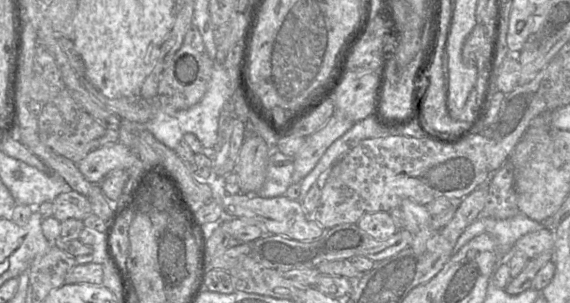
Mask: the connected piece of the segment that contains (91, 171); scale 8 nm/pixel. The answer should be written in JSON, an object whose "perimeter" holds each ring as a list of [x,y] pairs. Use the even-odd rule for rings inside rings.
{"perimeter":[[[122,143],[104,145],[93,149],[84,159],[75,163],[86,180],[100,184],[111,171],[128,169],[137,163],[134,150]]]}

